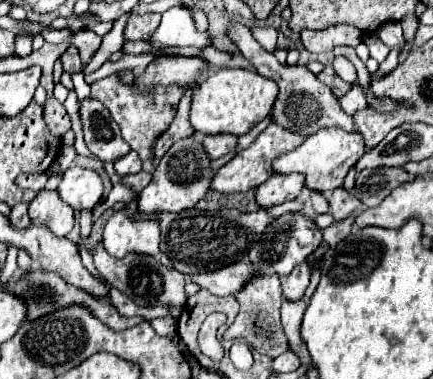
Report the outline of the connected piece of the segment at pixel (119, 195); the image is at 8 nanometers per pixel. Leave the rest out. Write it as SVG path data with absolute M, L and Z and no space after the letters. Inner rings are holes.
M105 163L105 165L103 165L103 169L105 169L105 173L107 173L107 175L109 175L109 179L111 179L113 189L111 189L111 193L109 193L106 198L101 200L101 203L98 203L93 208L93 224L105 210L111 207L111 205L115 205L115 203L131 203L131 201L133 201L131 197L135 197L135 193L133 193L127 185L123 185L123 183L121 183L121 177L117 175L117 171L113 169L113 165L111 165L111 163Z

